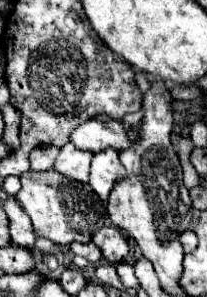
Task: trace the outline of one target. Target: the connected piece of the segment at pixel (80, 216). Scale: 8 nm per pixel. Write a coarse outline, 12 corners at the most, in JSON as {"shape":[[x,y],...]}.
{"shape":[[53,170],[21,174],[37,236],[91,242],[105,206]]}

